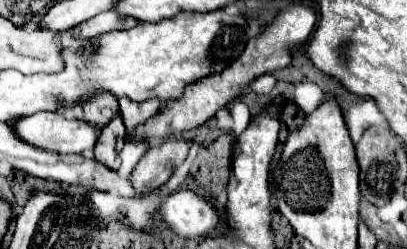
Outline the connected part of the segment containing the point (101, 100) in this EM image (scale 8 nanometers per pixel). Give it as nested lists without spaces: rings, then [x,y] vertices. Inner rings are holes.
[[[96,91],[94,95],[88,95],[86,99],[74,103],[70,109],[70,115],[76,119],[84,119],[96,125],[106,125],[110,117],[118,113],[118,99],[108,91]]]

